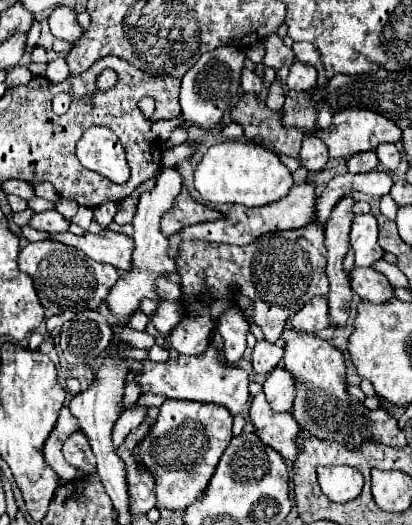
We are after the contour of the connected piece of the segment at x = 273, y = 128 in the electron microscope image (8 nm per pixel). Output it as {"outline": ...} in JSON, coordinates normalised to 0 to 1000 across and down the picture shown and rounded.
{"outline":[[[592,177],[563,204],[558,223],[592,246],[602,269],[626,272],[665,291],[723,299],[733,265],[748,250],[728,242],[689,242],[684,211],[660,211],[646,196],[626,192],[617,177]]]}

